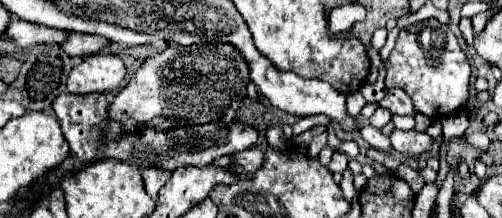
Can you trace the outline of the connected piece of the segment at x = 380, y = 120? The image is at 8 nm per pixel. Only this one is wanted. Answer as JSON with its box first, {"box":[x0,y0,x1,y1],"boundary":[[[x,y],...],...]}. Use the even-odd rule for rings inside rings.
{"box":[370,107,392,129],"boundary":[[[378,107],[378,109],[376,109],[376,113],[370,117],[370,125],[372,125],[372,127],[376,127],[376,129],[382,129],[382,127],[390,121],[390,117],[392,117],[392,113],[390,113],[388,109]]]}

